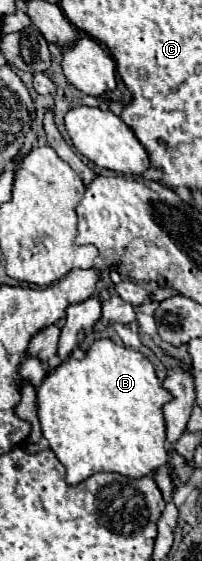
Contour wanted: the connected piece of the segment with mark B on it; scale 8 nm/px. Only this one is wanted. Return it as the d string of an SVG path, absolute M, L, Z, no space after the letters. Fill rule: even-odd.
M103 338L103 340L95 340L81 360L67 358L63 364L59 364L55 370L51 370L43 378L43 382L37 386L37 416L39 416L39 422L41 422L43 436L49 442L49 448L55 452L57 460L67 470L67 484L79 484L79 482L87 480L89 476L93 476L97 472L119 472L119 474L129 476L129 478L139 478L139 476L153 474L157 468L165 466L169 462L169 452L165 448L165 418L163 418L163 412L161 412L161 406L169 400L171 400L171 394L159 384L159 380L155 376L155 368L147 360L145 354L141 354L137 350L131 350L131 348L125 348L125 346L119 346L119 344Z

